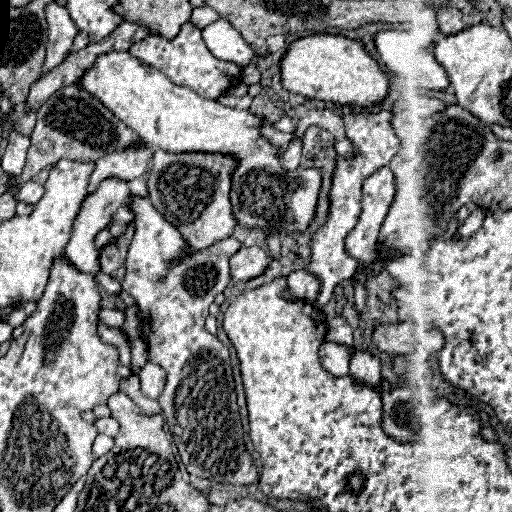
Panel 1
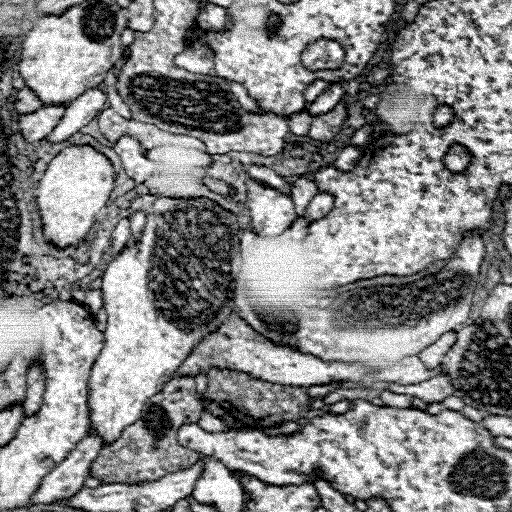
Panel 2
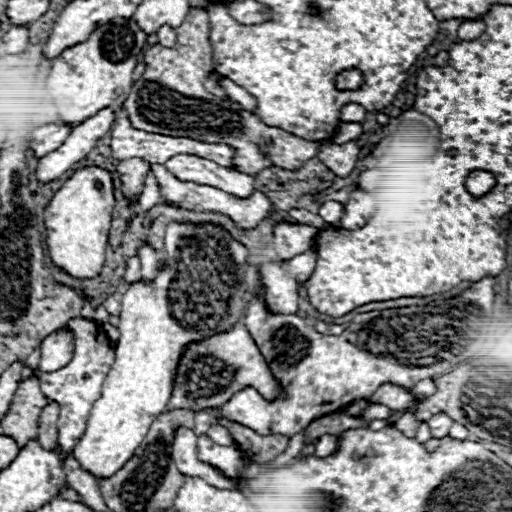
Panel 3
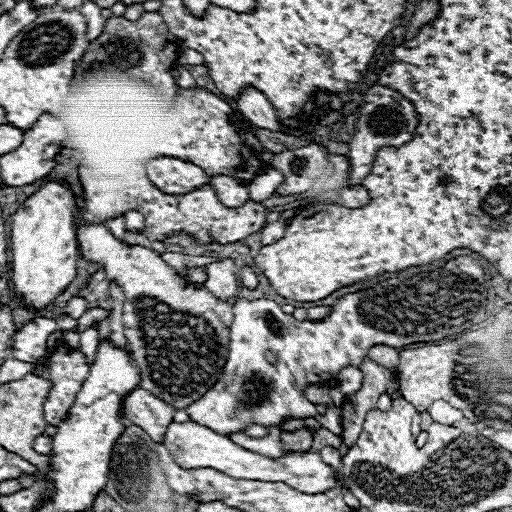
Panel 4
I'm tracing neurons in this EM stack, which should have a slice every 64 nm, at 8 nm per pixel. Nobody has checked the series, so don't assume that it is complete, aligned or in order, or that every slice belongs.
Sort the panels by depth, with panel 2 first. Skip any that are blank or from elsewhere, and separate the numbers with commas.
2, 3, 1, 4

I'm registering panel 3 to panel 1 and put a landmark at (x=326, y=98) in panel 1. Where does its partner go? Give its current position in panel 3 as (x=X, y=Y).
(x=102, y=234)

